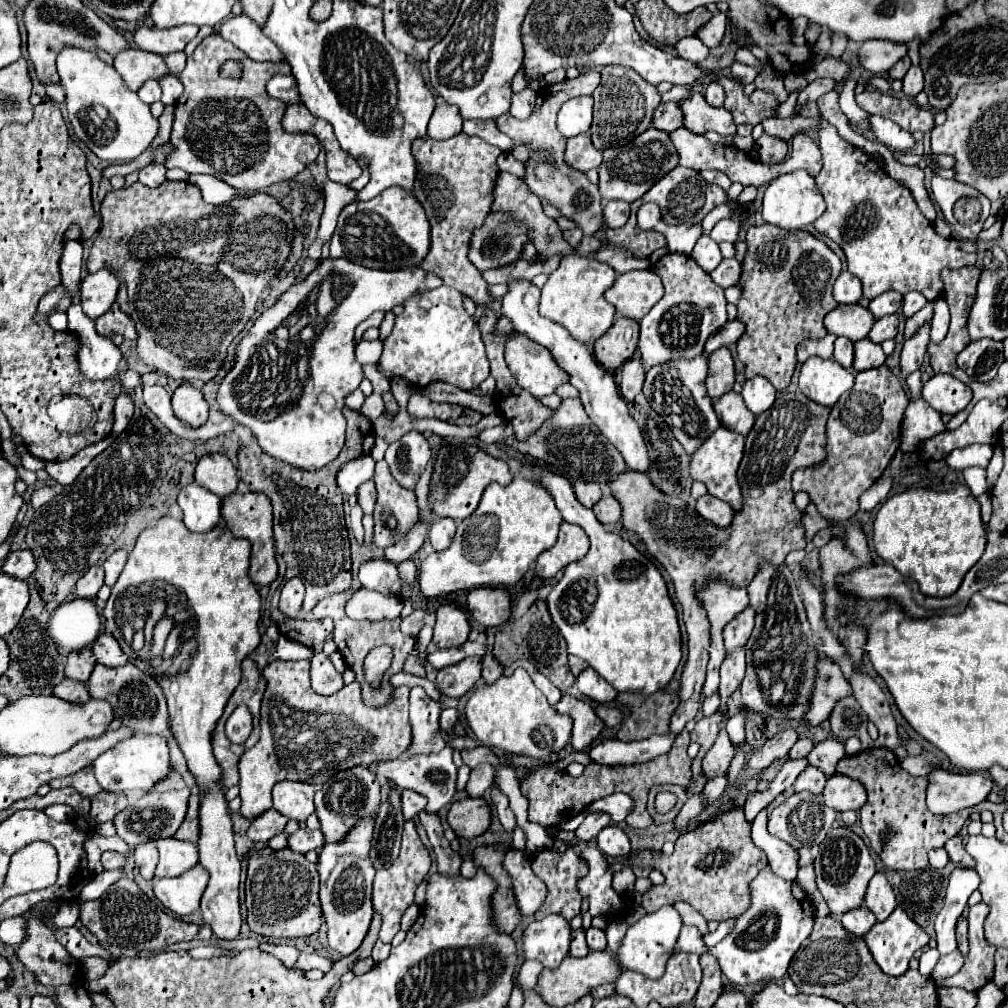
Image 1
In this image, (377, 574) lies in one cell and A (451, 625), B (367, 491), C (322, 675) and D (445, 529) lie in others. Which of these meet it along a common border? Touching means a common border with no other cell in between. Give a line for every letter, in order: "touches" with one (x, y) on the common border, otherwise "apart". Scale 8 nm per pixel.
A: apart
B: apart
C: apart
D: apart

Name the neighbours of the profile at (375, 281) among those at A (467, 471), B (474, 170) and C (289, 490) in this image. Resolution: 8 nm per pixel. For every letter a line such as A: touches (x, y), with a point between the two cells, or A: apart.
A: apart
B: touches (433, 272)
C: touches (299, 467)

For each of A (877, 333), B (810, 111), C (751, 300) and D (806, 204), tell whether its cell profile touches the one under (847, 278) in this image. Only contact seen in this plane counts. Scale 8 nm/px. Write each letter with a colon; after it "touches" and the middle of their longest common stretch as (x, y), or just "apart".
A: apart
B: touches (857, 278)
C: touches (833, 287)
D: apart

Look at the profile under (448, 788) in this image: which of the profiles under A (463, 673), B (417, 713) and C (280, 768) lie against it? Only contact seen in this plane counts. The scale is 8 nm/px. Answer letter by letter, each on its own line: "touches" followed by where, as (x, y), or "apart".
A: apart
B: touches (424, 754)
C: touches (389, 759)

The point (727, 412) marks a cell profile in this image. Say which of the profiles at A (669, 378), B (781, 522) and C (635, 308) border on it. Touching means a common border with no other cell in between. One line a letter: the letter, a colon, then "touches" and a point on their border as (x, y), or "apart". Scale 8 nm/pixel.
A: touches (715, 413)
B: touches (751, 427)
C: apart

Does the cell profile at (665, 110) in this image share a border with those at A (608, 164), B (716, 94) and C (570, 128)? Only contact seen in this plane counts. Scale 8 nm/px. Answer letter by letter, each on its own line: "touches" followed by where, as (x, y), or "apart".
A: touches (660, 129)
B: apart
C: apart

